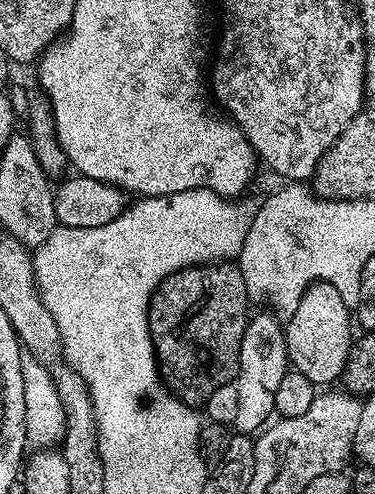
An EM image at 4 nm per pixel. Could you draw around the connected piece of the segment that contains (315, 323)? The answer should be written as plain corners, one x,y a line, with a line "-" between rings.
323,281
313,283
296,302
291,315
286,319
288,350
295,358
297,355
304,362
298,367
299,374
317,385
335,384
344,372
348,354
353,347
352,327
354,328
353,312
338,289

